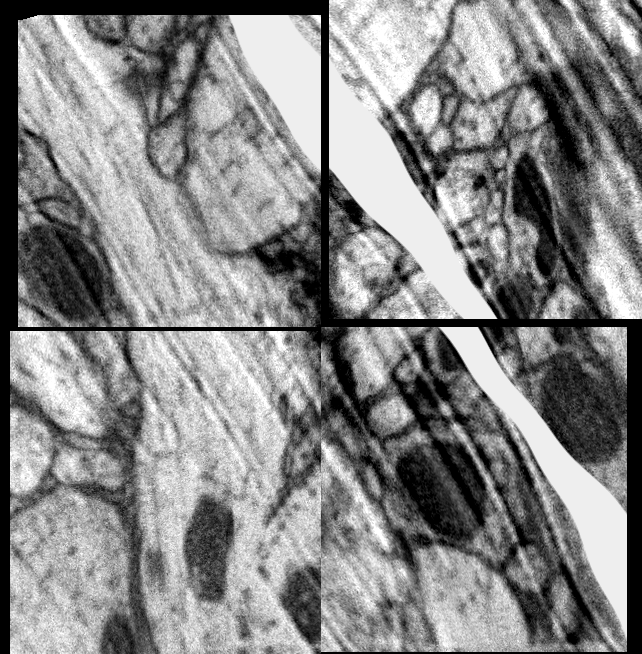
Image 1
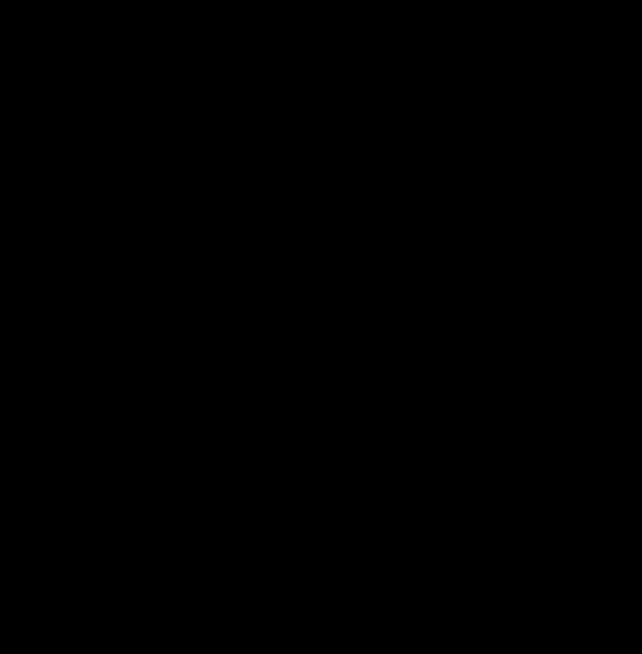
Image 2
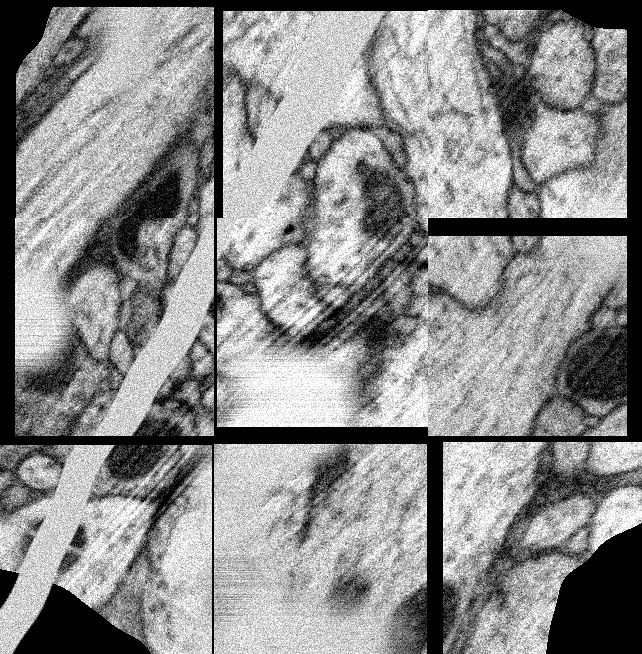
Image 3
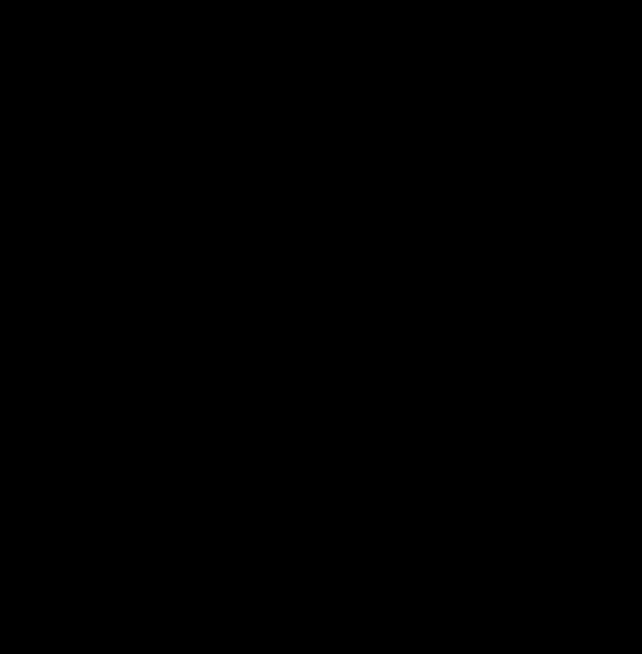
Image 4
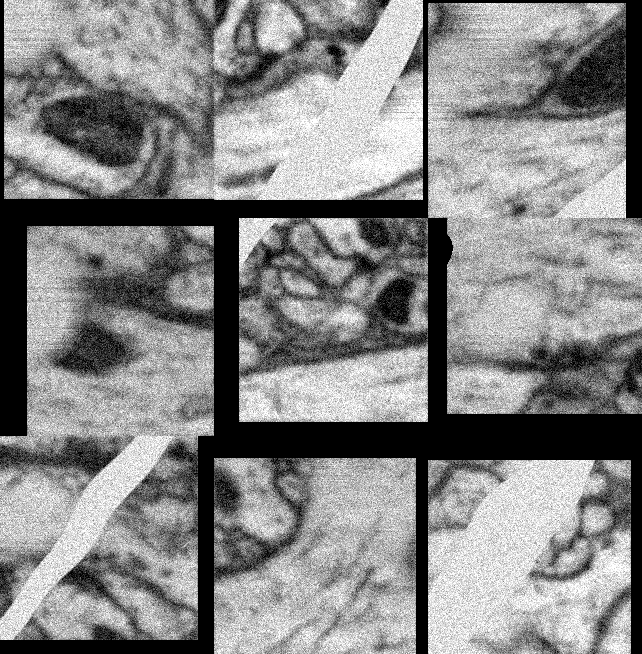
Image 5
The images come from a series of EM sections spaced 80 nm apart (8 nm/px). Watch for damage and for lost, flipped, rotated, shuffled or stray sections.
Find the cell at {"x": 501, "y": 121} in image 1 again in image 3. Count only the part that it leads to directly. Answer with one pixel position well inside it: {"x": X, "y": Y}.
{"x": 264, "y": 111}

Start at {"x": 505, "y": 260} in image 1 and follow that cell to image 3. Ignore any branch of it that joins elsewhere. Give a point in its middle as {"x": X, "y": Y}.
{"x": 185, "y": 241}

